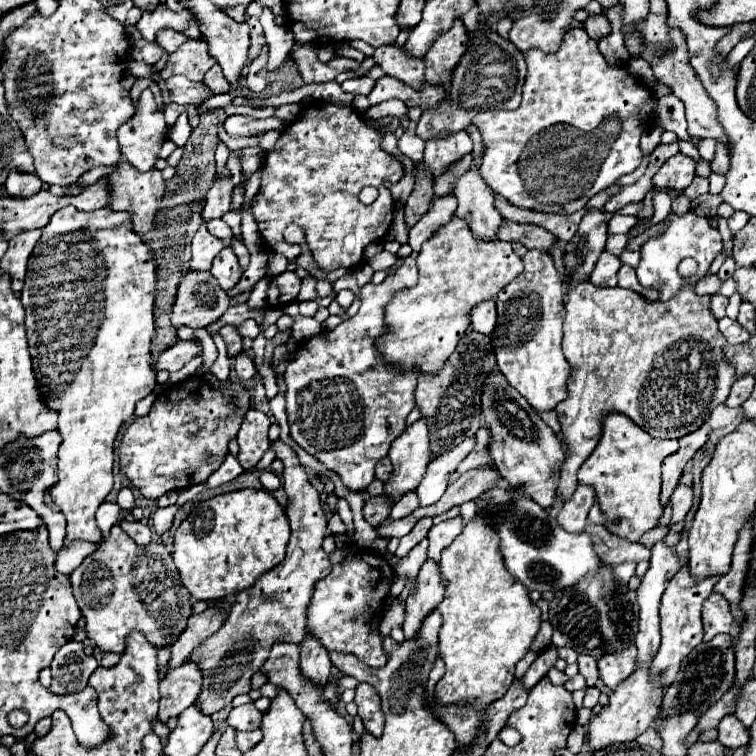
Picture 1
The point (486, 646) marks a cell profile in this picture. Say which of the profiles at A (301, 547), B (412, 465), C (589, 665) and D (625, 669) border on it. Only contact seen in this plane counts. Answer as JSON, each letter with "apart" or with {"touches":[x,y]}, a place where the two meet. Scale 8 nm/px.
{"A":"apart","B":"apart","C":"apart","D":"apart"}

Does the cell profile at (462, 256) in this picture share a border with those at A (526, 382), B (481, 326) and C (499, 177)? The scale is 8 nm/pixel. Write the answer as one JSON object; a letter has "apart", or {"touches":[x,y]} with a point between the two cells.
{"A":{"touches":[512,280]},"B":{"touches":[474,306]},"C":"apart"}

